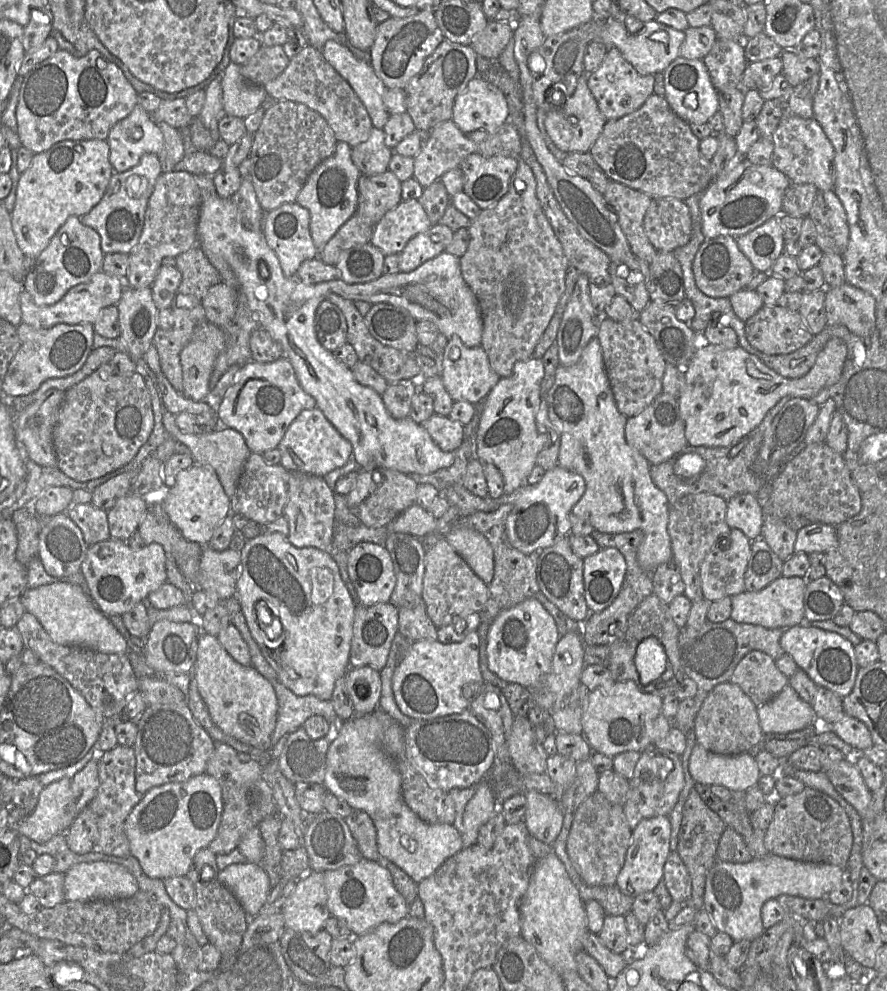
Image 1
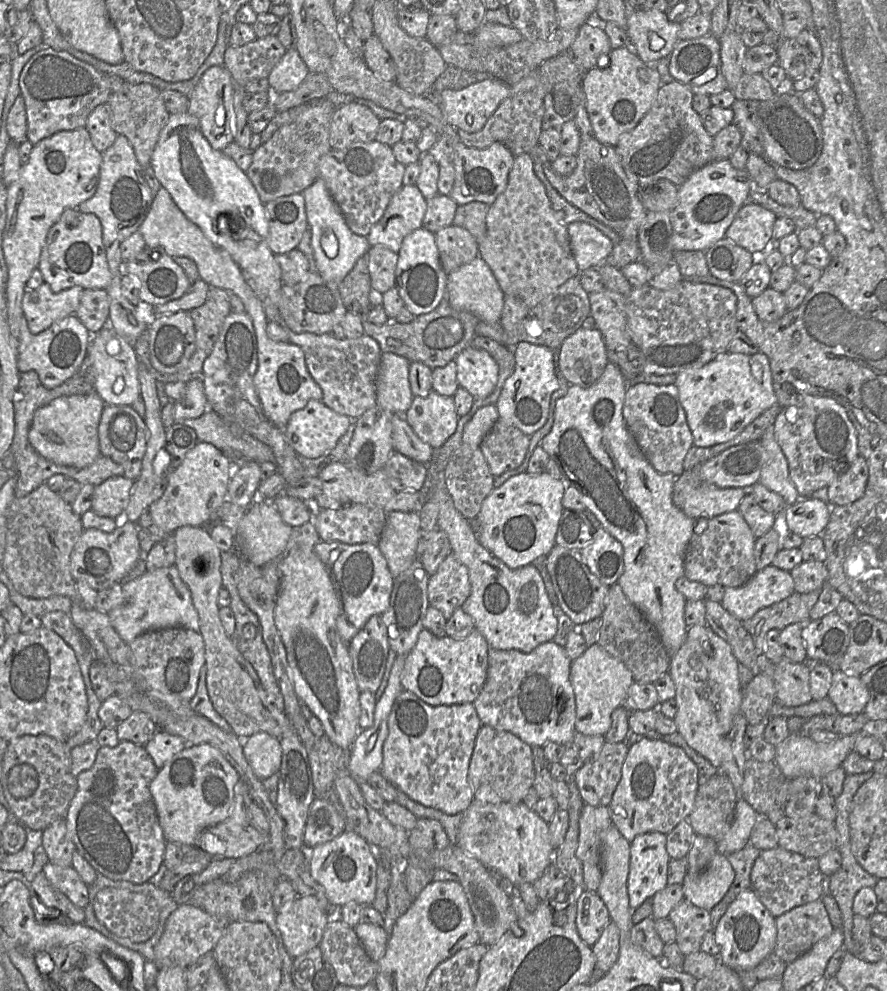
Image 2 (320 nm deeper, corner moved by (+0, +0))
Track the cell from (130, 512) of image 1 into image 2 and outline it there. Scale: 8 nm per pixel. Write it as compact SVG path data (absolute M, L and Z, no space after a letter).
M125 476L108 478L95 487L91 509L98 516L124 519L134 484L134 480Z

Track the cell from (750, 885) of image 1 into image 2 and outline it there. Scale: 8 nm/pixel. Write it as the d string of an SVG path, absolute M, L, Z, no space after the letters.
M748 888L729 905L714 933L724 964L734 970L747 970L754 968L774 952L777 938L776 918L766 909L753 889Z

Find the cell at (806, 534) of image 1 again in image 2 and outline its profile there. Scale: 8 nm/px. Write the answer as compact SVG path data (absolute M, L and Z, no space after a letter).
M800 497L794 504L786 506L785 527L802 538L821 535L830 519L830 507L828 502L811 497Z

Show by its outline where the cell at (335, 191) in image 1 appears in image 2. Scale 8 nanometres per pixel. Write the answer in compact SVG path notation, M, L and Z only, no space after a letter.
M318 177L313 184L302 192L305 212L311 232L311 248L318 274L327 282L336 286L354 267L357 260L371 248L367 237L354 234L329 194L325 182Z

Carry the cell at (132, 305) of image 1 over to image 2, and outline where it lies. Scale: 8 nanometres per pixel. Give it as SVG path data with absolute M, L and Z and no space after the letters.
M139 363L138 378L140 383L140 393L146 408L145 423L149 429L149 439L146 453L142 461L142 469L138 479L135 481L128 505L123 518L137 524L144 510L148 510L151 503L159 499L167 485L167 477L171 471L170 456L165 449L166 428L161 419L162 406L156 393L156 380L151 373Z

